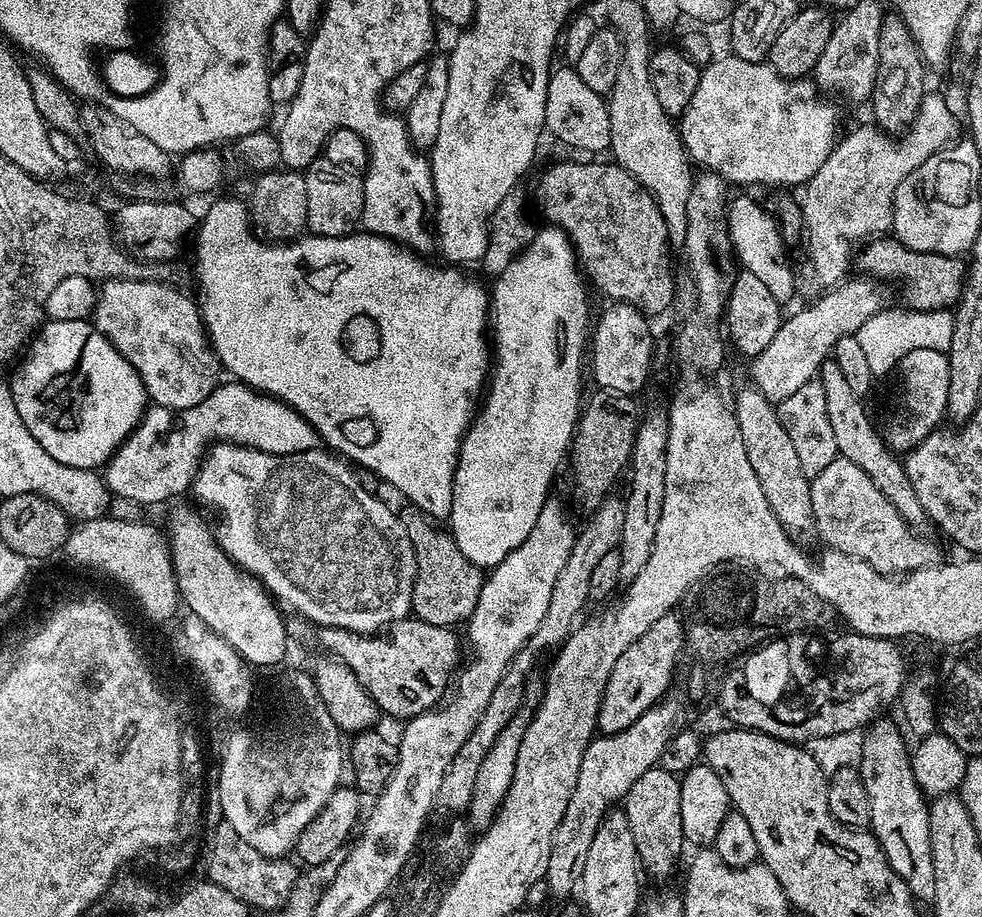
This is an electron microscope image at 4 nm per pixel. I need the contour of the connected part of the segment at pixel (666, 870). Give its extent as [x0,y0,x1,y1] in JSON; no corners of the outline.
[622,766,686,880]

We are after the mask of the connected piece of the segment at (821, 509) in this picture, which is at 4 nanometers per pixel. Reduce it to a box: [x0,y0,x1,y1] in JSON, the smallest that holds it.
[810,455,937,574]

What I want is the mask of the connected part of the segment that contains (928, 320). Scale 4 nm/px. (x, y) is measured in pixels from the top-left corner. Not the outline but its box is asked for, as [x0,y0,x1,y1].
[855,306,953,378]

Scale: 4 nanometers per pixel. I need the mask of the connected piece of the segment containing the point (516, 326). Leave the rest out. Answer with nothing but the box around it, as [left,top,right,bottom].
[450,226,590,570]

